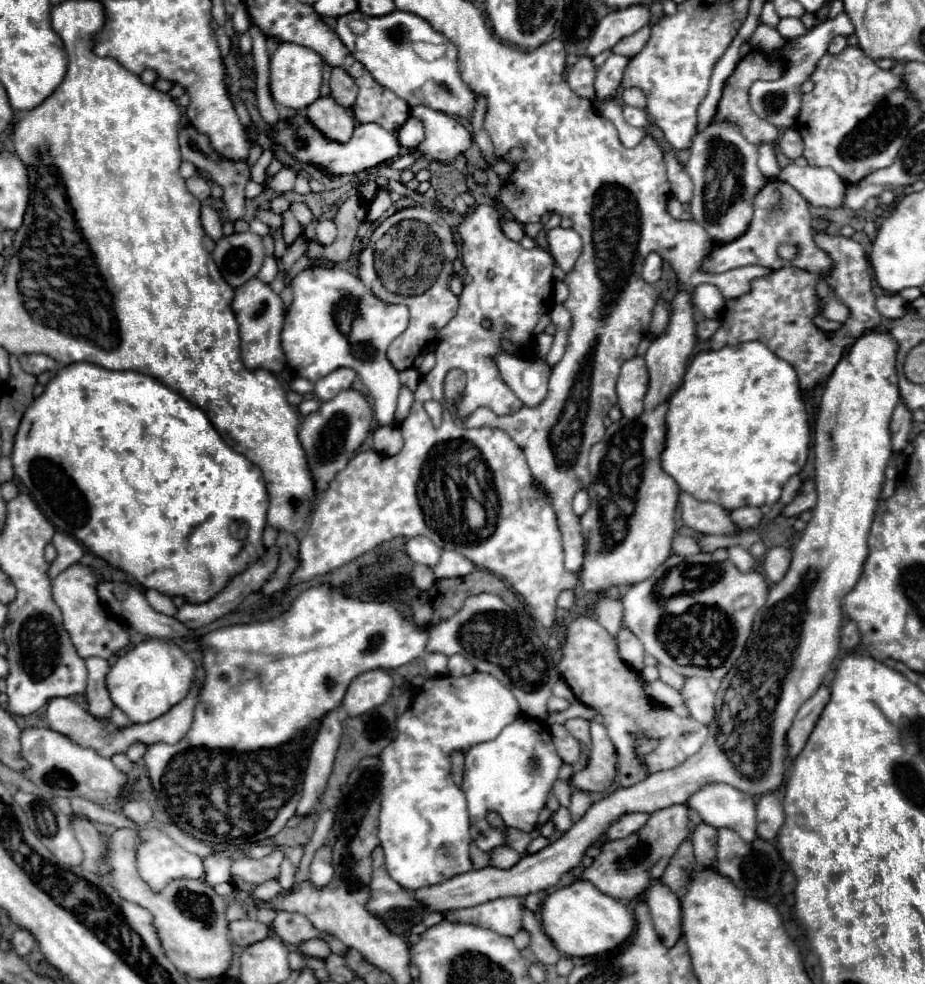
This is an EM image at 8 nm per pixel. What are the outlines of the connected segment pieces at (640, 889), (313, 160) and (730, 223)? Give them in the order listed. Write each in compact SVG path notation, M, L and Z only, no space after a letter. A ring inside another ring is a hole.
M672 805L666 809L658 809L650 815L644 827L640 827L636 833L624 839L610 841L606 839L600 847L600 855L592 861L590 867L582 871L578 879L586 879L592 885L596 885L602 893L614 897L614 899L636 899L640 897L654 881L654 867L662 861L662 873L668 867L672 855L676 849L686 841L688 837L688 807L686 805ZM664 847L664 857L662 857Z
M294 113L292 117L288 119L278 119L276 125L270 127L268 131L268 137L274 141L276 147L282 147L288 155L292 155L296 161L300 163L308 163L312 167L318 167L334 177L340 177L340 175L350 175L350 173L360 173L364 169L370 169L370 167L376 167L378 163L386 161L386 159L392 159L398 155L400 151L400 143L398 139L382 129L380 125L376 123L366 123L366 125L356 125L350 141L346 143L338 143L338 141L332 141L328 137L324 137L312 123L310 119L304 115L304 113Z
M728 119L710 121L708 127L700 129L694 135L690 159L686 165L686 171L694 183L690 213L694 221L706 229L712 243L726 245L748 231L754 215L754 197L768 183L768 179L760 173L756 161L756 145L748 143L740 133L740 127Z

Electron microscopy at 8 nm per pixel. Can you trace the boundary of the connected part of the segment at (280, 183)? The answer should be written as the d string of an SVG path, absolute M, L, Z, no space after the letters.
M282 167L276 175L266 179L266 187L272 191L278 191L278 193L286 193L286 191L292 191L294 179L296 179L296 173L288 167Z

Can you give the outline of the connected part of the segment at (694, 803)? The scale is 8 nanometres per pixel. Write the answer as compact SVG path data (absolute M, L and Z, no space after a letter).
M708 785L700 791L696 791L690 799L688 799L688 807L696 809L696 813L702 817L702 821L708 821L708 825L720 829L720 827L728 827L732 831L736 831L746 843L752 843L758 839L756 833L756 809L754 809L754 799L734 787L728 785Z

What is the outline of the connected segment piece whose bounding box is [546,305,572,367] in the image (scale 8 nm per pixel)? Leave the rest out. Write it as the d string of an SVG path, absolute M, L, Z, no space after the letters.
M556 305L550 311L550 317L552 317L552 325L556 327L556 333L554 333L554 343L552 343L552 349L546 357L546 363L552 367L564 355L568 335L570 335L570 329L572 329L572 315L568 313L568 309L564 305Z

